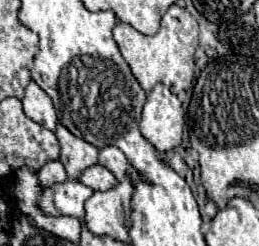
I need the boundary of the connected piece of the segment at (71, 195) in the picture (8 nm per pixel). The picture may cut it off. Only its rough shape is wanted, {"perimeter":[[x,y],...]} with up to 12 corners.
{"perimeter":[[77,180],[41,188],[45,216],[85,216],[91,188]]}

